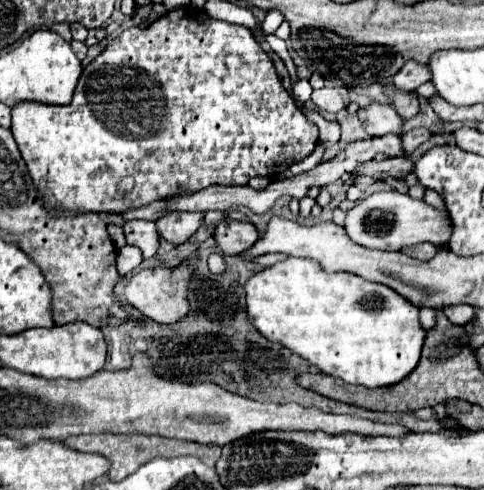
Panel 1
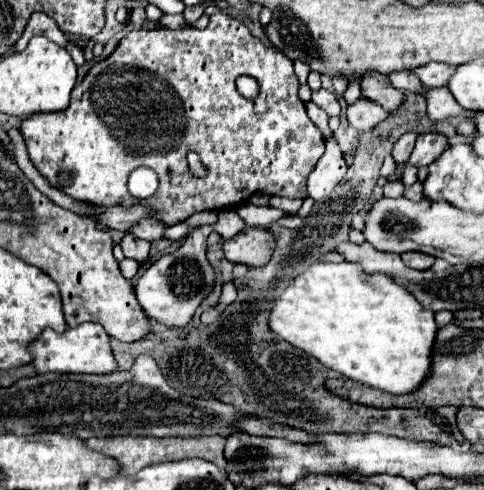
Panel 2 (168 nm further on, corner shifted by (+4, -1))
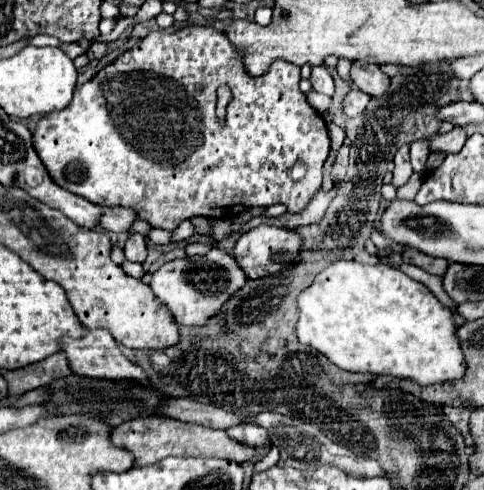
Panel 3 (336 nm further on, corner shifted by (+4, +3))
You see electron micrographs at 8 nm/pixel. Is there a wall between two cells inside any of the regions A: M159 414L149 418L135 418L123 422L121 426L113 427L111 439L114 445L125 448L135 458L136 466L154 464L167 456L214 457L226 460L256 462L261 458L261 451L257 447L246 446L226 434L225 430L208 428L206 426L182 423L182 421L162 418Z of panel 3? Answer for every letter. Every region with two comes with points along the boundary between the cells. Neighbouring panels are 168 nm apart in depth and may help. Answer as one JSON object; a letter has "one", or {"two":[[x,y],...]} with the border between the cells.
{"A":"one"}

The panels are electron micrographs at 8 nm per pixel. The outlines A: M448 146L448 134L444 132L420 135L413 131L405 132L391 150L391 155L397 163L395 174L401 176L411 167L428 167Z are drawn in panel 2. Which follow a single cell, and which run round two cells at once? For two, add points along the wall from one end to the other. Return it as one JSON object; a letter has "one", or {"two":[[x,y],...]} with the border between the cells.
{"A":{"two":[[418,135],[410,155],[404,163],[397,165]]}}

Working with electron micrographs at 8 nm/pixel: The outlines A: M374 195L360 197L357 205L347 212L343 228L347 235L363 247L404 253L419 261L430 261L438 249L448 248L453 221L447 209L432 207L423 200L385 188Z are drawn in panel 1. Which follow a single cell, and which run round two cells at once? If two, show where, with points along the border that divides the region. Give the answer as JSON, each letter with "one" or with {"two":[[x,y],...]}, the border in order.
{"A":{"two":[[437,249],[431,243],[425,241],[408,245],[400,250]]}}

